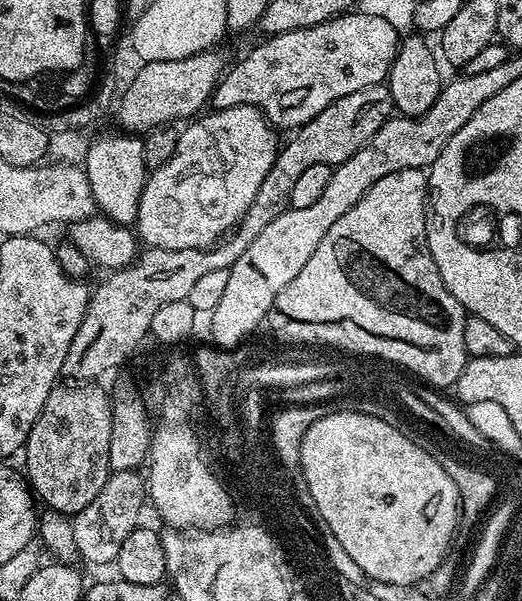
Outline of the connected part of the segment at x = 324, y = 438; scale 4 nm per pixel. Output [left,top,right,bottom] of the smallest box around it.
[299,411,457,585]

